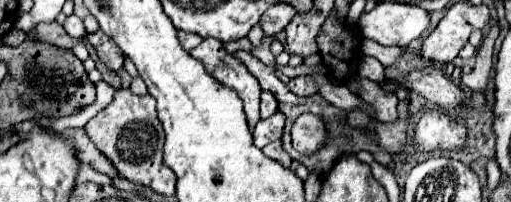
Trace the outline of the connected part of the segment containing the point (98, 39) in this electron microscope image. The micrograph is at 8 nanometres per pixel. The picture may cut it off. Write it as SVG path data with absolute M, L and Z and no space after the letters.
M96 31L94 35L88 35L88 41L92 43L92 47L96 49L96 55L98 59L110 69L110 71L118 71L122 67L122 61L124 61L124 55L122 51L118 49L118 45L106 37L102 31Z

